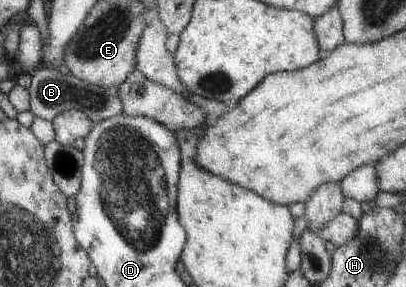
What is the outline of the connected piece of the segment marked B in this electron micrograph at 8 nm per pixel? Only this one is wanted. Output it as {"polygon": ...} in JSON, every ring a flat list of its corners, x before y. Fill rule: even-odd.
{"polygon":[[48,65,36,66,32,73,31,84,27,89,31,98,32,114,47,121,52,122,55,116,70,109,82,110,96,125,106,118,123,114,118,86,96,86,72,74,63,74]]}

